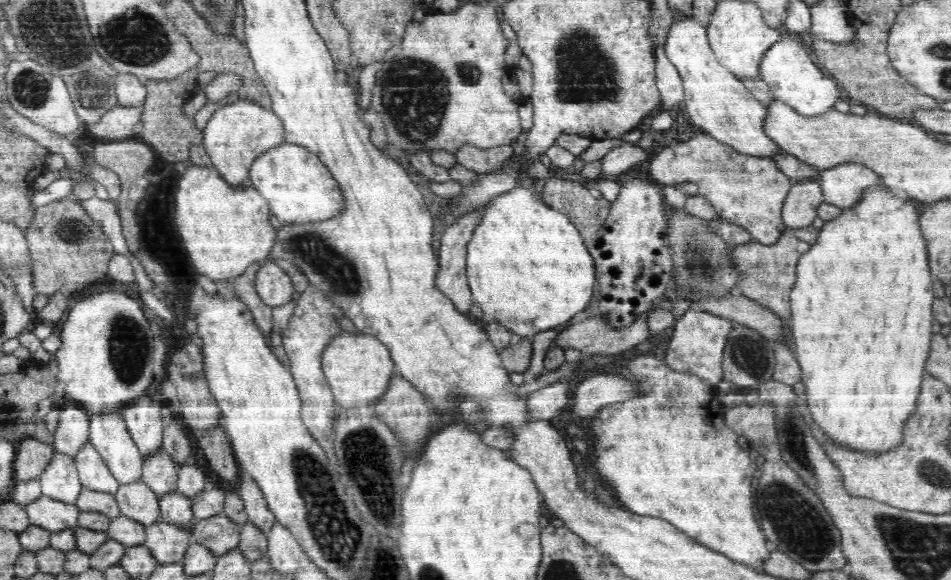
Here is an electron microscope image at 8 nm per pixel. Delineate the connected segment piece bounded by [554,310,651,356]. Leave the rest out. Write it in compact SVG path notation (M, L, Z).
M651 310L640 316L636 323L621 329L611 329L599 316L588 317L580 322L568 326L554 340L554 345L564 350L566 347L580 350L583 355L619 354L623 350L641 346L650 336L646 320Z

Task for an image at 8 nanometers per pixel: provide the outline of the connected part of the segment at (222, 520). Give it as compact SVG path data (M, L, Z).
M214 515L196 521L192 542L206 546L218 558L239 548L241 529L228 515Z

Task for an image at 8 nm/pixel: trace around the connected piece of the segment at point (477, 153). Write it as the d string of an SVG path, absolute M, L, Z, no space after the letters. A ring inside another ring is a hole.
M466 145L455 157L459 165L476 173L485 173L498 170L504 163L514 156L511 145L492 147L488 150L479 150L478 147Z

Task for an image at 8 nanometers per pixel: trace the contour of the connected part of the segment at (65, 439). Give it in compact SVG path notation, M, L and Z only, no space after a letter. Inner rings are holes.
M63 397L59 400L58 407L59 419L53 432L53 448L63 455L75 457L80 448L89 442L90 416Z

